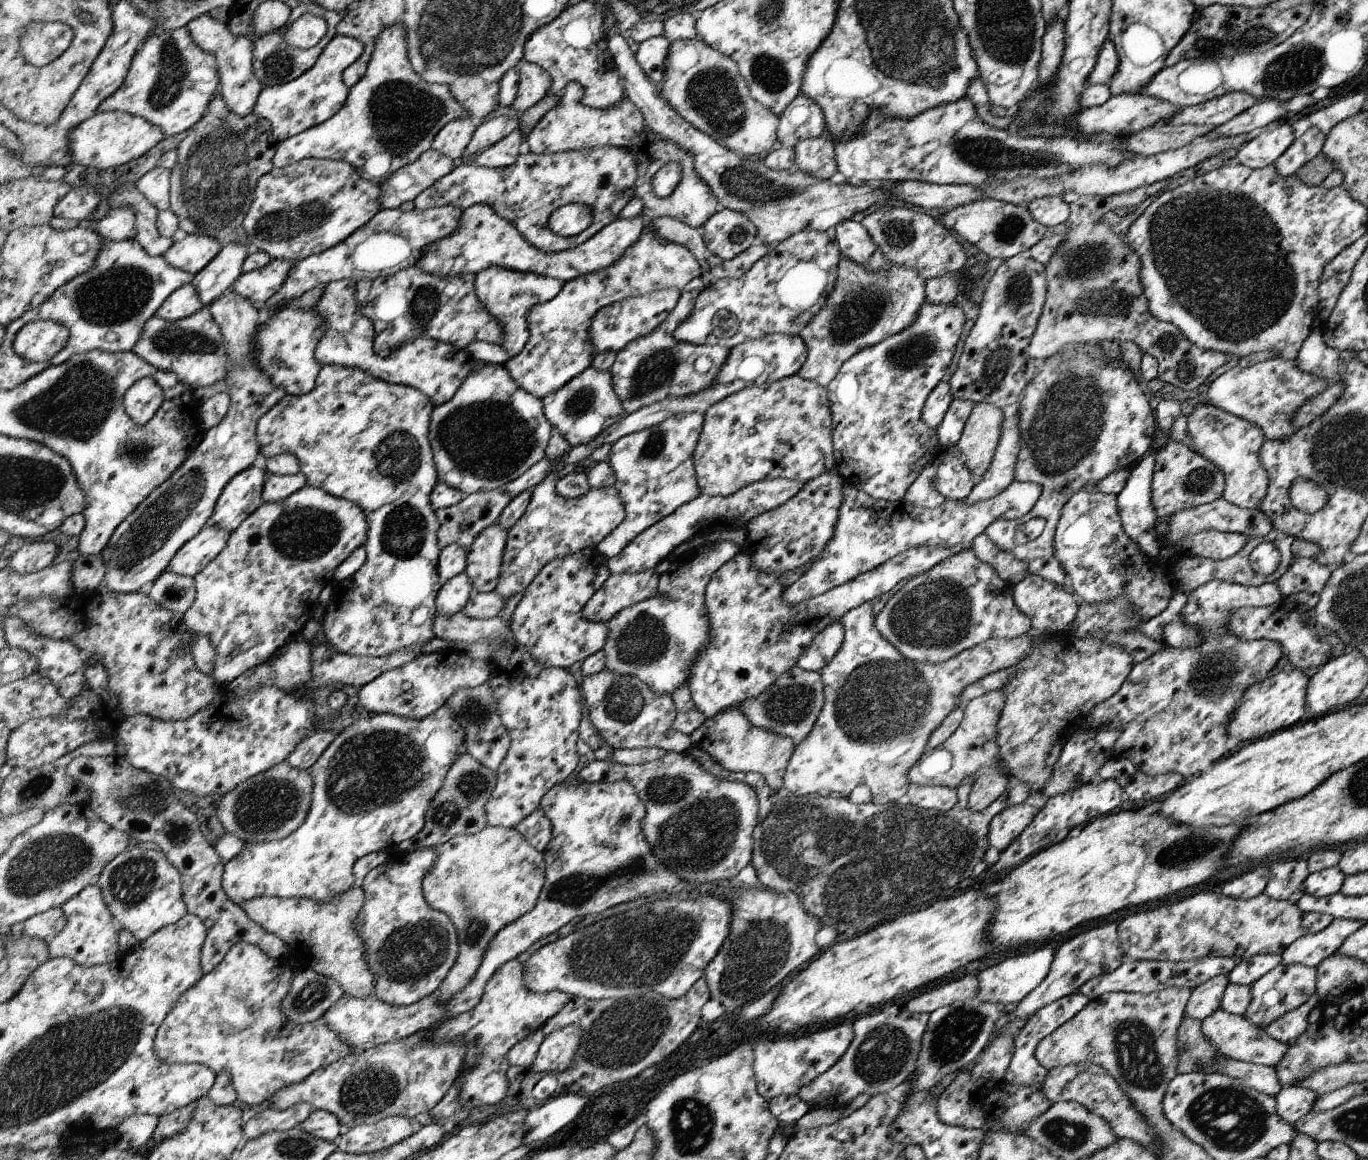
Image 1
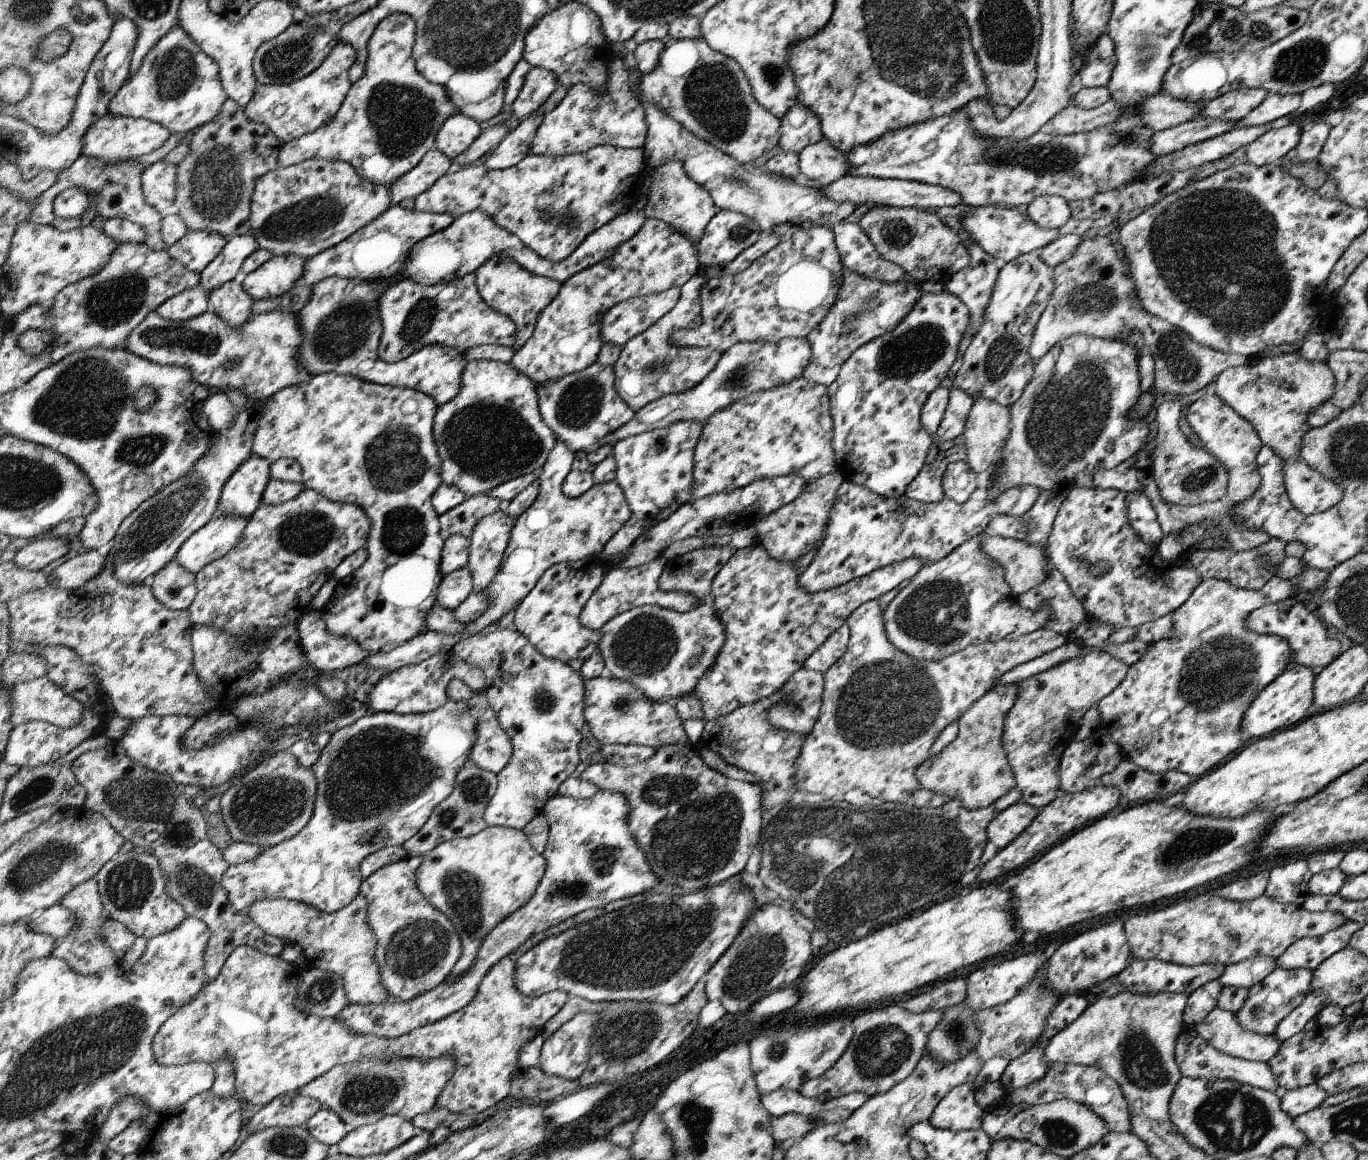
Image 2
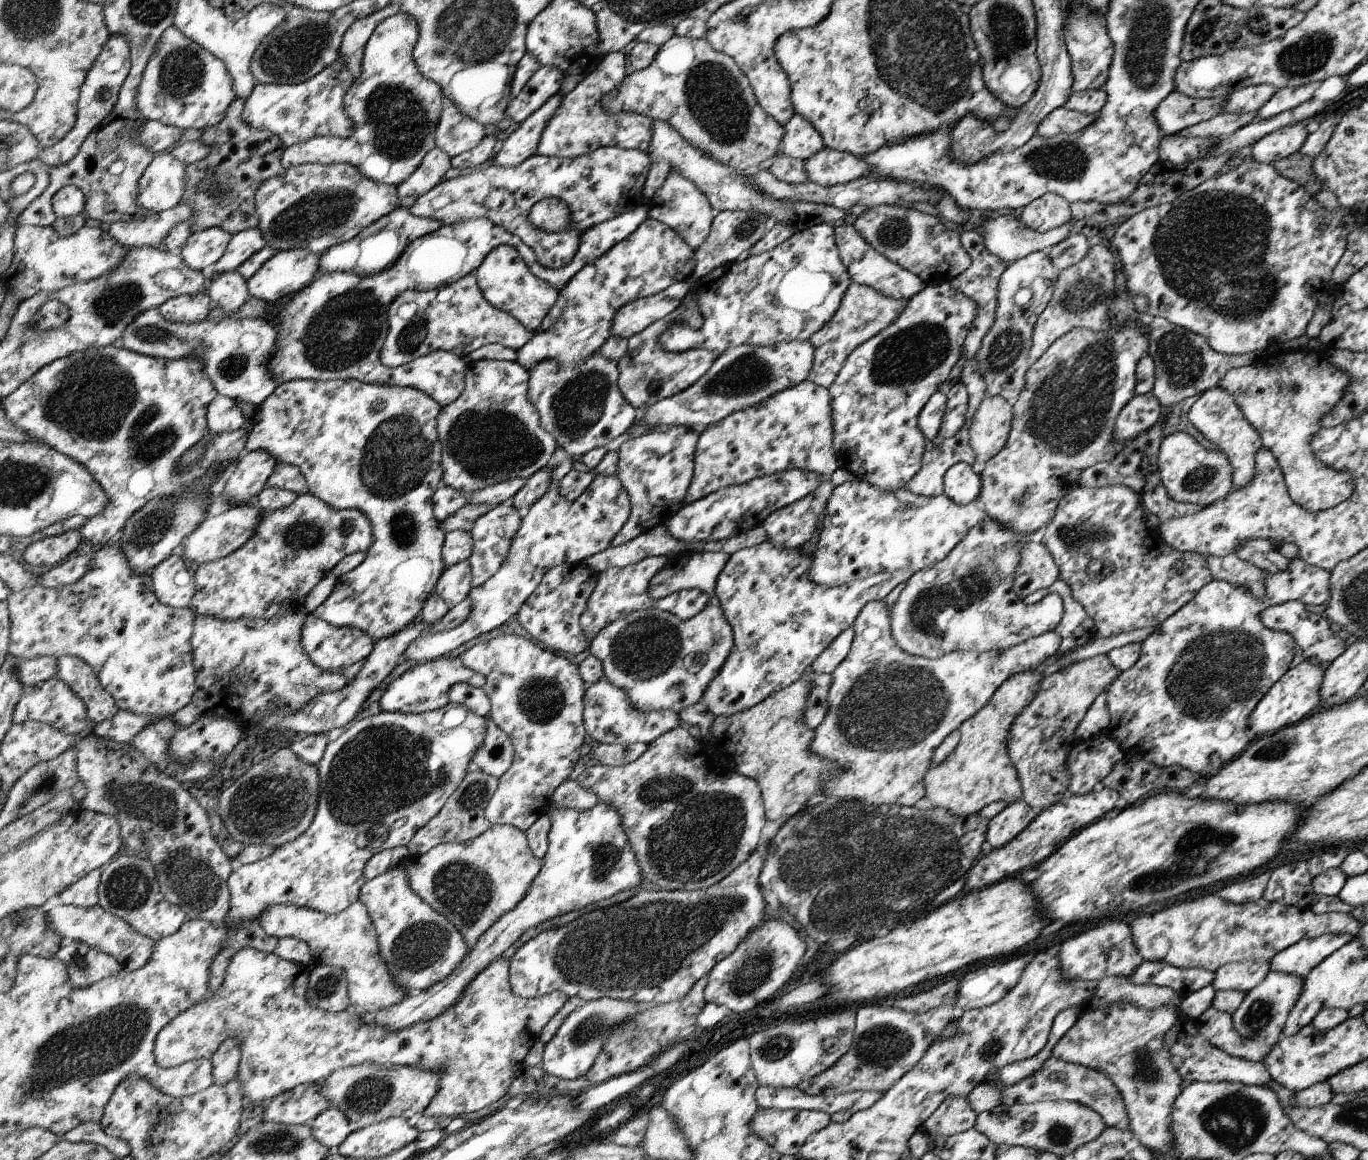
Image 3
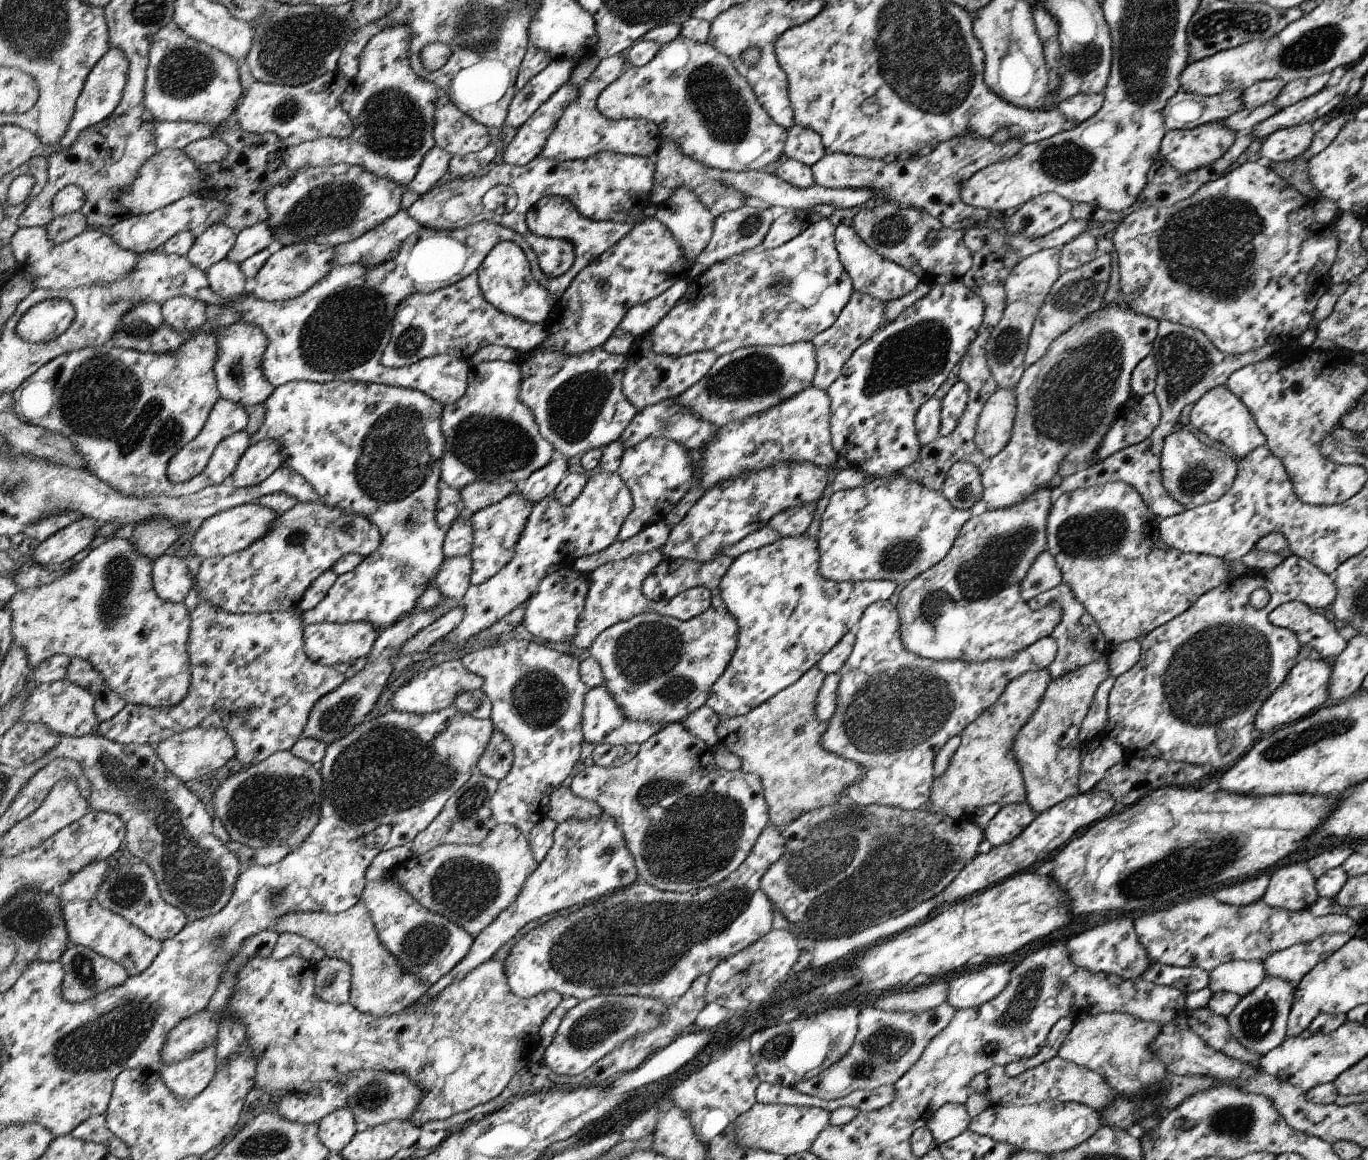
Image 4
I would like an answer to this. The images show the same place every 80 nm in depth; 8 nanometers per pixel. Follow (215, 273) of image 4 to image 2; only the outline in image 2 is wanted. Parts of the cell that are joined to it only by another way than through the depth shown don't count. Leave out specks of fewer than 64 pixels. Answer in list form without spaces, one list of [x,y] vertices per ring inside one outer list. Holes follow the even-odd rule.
[[[235,279],[208,292],[208,295],[210,310],[234,328],[245,325],[253,316],[251,308],[254,300],[243,284]]]

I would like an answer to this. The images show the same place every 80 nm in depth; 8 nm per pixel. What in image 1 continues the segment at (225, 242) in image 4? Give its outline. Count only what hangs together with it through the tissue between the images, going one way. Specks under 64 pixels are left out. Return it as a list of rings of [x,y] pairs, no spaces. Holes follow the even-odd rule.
[[[189,233],[184,239],[176,241],[165,256],[174,266],[196,275],[221,252],[222,247],[223,244],[210,235]]]

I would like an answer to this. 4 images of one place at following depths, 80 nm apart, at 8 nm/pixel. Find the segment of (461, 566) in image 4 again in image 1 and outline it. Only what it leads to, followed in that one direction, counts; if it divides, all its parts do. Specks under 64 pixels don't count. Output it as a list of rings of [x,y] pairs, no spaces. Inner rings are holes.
[[[466,570],[444,582],[436,598],[436,615],[449,617],[460,612],[469,601],[473,589]]]

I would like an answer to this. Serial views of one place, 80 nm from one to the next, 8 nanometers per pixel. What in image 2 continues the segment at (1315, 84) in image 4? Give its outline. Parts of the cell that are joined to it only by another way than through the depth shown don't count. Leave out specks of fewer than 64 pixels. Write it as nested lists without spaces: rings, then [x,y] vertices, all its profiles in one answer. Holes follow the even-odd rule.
[[[1300,93],[1268,94],[1264,102],[1238,121],[1236,127],[1260,126],[1282,116],[1297,114],[1301,109]]]

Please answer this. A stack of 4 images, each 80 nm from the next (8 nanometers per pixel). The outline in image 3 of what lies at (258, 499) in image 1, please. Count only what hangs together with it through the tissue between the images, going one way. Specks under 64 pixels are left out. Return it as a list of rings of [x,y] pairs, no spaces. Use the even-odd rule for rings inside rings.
[[[263,450],[245,451],[238,459],[233,476],[224,486],[223,495],[231,506],[242,505],[256,496],[272,474],[276,460]]]

